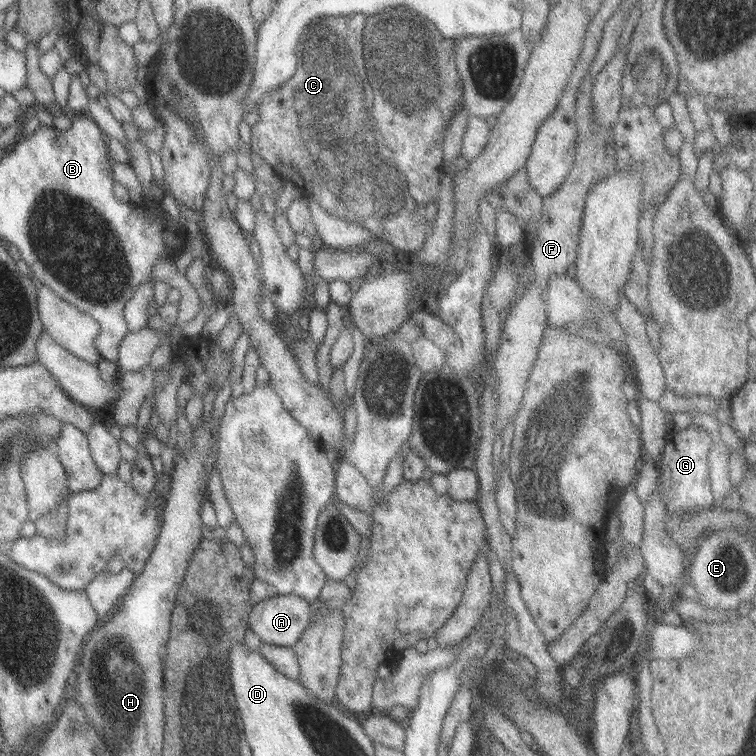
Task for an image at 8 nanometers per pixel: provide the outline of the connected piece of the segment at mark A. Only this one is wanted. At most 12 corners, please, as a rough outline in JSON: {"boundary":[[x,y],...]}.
{"boundary":[[270,594],[246,626],[263,643],[292,647],[310,621],[310,602]]}

